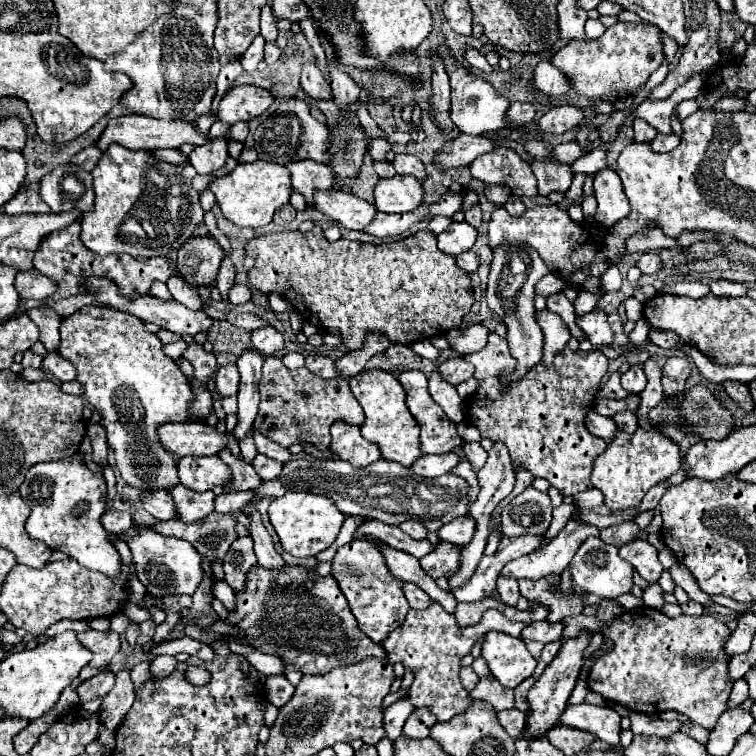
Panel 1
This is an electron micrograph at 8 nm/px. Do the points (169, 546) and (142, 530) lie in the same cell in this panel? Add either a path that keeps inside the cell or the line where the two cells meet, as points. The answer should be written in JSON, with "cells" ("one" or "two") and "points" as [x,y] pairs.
{"cells":"one","points":[[166,548]]}

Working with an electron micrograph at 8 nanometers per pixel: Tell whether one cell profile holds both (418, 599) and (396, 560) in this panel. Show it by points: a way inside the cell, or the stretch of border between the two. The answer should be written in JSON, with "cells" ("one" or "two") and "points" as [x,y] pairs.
{"cells":"two","points":[[402,581],[415,583],[432,600]]}

